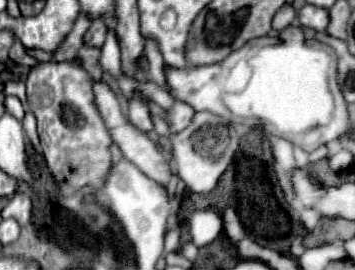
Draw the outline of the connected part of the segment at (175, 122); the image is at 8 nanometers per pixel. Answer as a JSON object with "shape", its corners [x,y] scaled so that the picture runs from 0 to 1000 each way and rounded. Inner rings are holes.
{"shape":[[[490,374],[485,396],[468,411],[468,426],[473,426],[473,470],[479,470],[479,493],[501,493],[501,485],[513,485],[513,478],[524,470],[524,456],[535,456],[546,411],[541,411],[535,389]]]}

